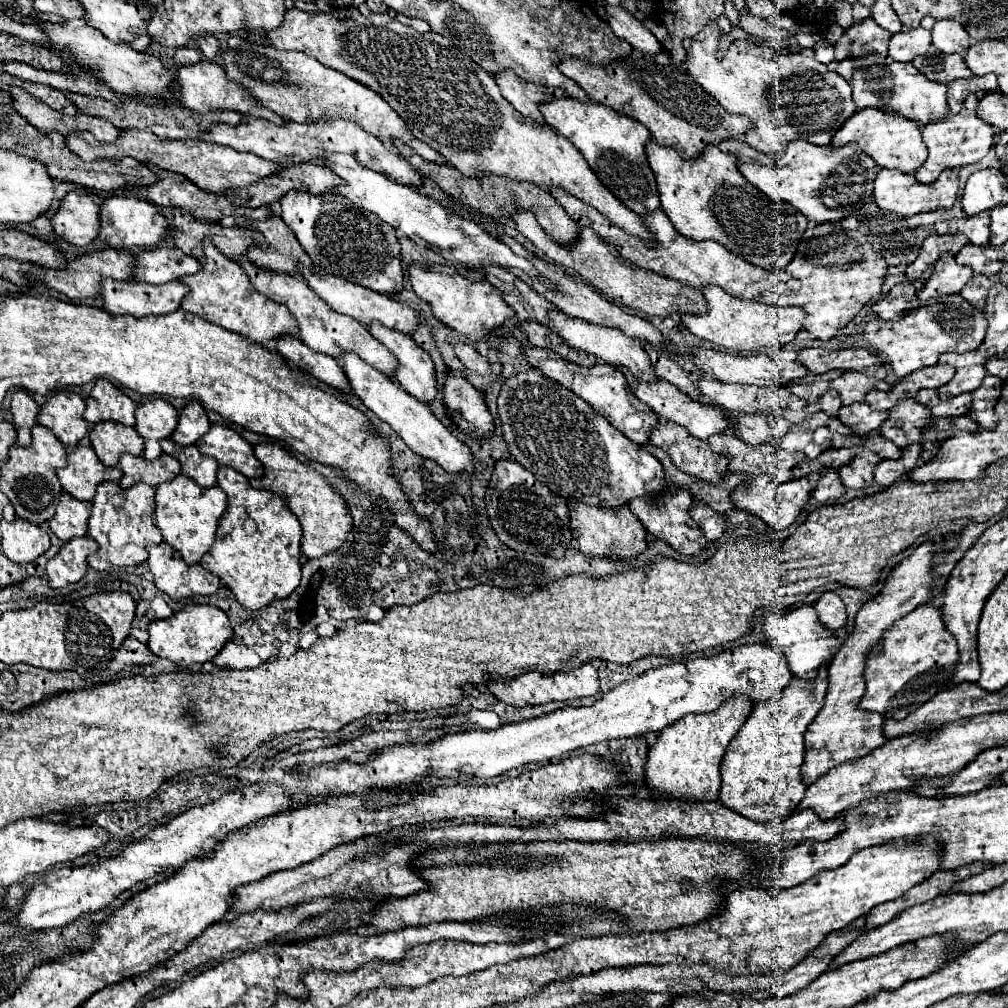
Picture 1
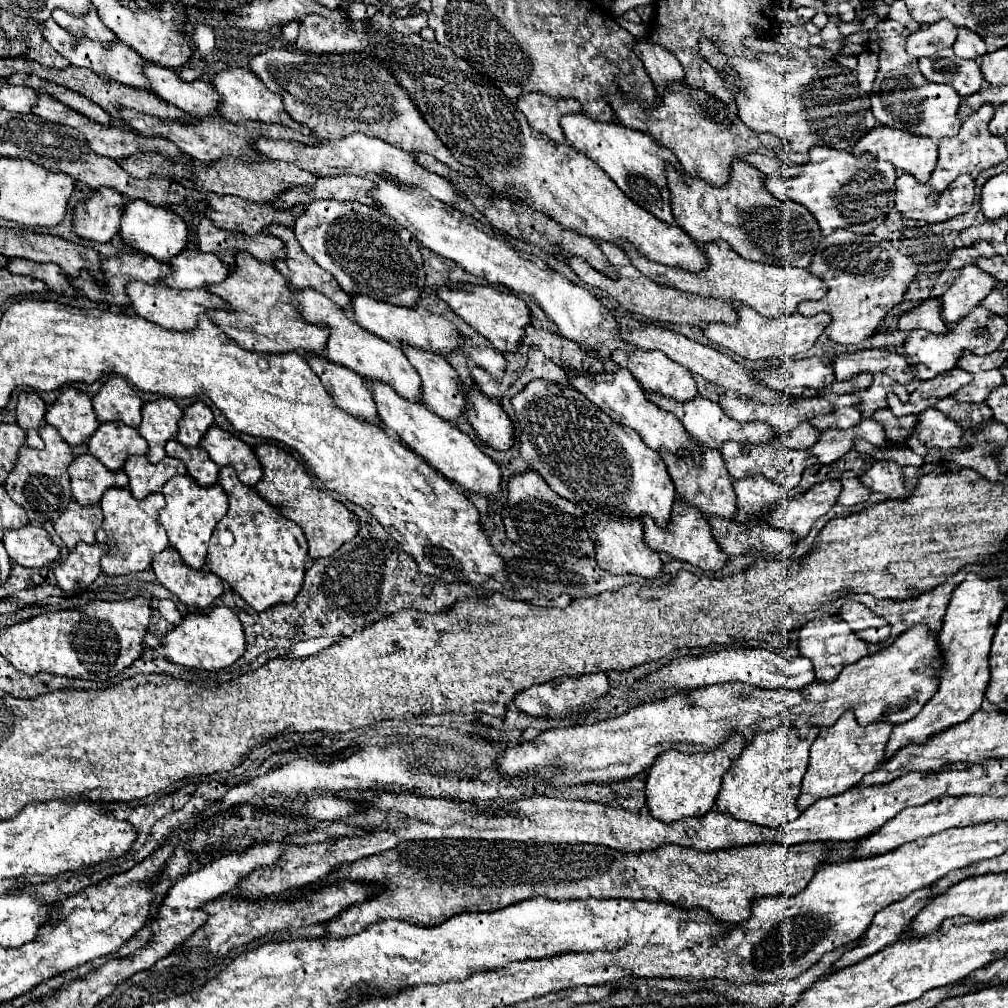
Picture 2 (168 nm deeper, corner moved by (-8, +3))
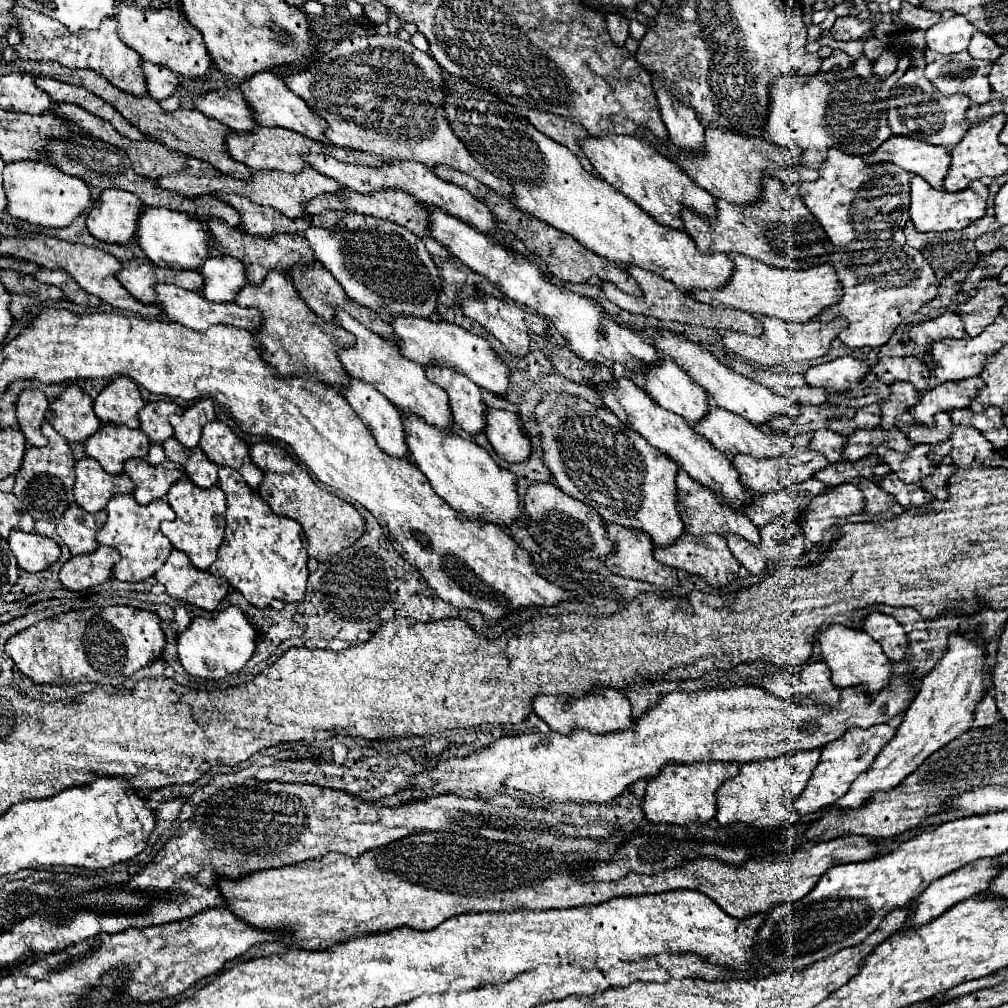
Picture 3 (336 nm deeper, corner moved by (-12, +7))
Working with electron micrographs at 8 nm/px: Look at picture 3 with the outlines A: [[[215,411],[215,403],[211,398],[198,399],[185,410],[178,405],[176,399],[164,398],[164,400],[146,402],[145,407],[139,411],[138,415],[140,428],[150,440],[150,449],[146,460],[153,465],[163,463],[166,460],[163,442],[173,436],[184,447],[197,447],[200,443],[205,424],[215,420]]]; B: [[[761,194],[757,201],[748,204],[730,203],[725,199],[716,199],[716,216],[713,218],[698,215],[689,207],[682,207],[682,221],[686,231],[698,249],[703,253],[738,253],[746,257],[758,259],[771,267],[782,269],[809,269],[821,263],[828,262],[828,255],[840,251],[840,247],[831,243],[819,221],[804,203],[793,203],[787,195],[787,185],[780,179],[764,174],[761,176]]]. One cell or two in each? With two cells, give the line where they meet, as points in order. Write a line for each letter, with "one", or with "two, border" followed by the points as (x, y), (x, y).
A: two, border (184, 412), (173, 414), (169, 418), (174, 435)
B: one

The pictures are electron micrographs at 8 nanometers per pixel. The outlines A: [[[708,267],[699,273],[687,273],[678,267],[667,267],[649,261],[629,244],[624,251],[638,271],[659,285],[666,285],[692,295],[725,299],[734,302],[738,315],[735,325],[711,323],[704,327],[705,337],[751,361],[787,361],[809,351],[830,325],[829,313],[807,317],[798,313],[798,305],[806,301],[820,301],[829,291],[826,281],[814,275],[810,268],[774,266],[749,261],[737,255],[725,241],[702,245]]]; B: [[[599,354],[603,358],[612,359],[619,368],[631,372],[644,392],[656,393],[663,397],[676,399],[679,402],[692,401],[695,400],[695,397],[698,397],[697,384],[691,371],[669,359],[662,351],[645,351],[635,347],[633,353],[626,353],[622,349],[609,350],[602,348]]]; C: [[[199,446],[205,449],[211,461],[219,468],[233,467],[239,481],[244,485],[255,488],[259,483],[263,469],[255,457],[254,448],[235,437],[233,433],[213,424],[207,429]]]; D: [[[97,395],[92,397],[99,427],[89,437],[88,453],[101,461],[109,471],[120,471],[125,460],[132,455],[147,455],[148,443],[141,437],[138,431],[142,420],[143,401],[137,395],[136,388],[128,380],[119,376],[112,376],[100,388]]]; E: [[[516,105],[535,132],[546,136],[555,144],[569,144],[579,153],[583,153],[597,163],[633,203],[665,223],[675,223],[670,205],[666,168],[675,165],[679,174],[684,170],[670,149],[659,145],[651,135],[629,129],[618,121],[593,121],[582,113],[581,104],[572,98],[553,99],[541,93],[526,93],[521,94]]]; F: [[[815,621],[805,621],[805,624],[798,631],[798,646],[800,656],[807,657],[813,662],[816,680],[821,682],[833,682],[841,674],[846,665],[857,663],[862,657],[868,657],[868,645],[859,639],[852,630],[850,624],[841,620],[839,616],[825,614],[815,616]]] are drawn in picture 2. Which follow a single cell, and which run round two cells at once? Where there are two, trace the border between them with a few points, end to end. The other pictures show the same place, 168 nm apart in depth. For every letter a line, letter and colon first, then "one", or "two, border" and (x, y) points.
A: two, border (734, 302), (738, 301), (747, 304), (769, 318), (790, 314), (793, 311), (797, 312)
B: one
C: one
D: two, border (100, 424), (102, 422), (118, 420), (137, 429)
E: two, border (581, 112), (567, 113), (559, 121), (566, 143)
F: one

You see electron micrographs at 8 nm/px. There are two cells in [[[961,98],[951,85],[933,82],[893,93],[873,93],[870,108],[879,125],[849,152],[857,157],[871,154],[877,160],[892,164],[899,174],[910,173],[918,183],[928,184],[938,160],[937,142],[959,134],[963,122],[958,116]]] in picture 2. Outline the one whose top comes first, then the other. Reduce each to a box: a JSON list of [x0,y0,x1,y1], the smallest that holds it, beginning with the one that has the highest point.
[[870,82,963,143],[849,125,938,184]]

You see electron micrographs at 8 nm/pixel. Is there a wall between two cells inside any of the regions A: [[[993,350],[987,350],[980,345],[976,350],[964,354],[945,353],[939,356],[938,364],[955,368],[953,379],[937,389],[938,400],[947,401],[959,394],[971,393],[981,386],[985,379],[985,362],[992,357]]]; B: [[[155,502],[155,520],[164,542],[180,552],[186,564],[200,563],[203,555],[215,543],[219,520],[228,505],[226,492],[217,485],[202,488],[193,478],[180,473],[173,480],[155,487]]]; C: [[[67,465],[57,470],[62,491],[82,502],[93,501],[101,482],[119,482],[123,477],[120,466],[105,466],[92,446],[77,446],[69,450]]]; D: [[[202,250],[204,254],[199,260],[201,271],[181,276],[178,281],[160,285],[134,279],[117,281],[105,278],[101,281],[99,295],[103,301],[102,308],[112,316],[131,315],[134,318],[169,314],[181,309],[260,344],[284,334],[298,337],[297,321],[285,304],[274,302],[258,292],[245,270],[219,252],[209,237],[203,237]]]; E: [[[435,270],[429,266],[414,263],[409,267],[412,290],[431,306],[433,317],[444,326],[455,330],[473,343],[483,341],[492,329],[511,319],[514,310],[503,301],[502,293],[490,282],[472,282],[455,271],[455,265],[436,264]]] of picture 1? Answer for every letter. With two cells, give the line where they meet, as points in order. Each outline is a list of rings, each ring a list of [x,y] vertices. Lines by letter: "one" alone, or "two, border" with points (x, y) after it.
A: one
B: one
C: one
D: two, border (179, 279), (188, 288), (188, 291), (180, 301), (180, 308)
E: one

